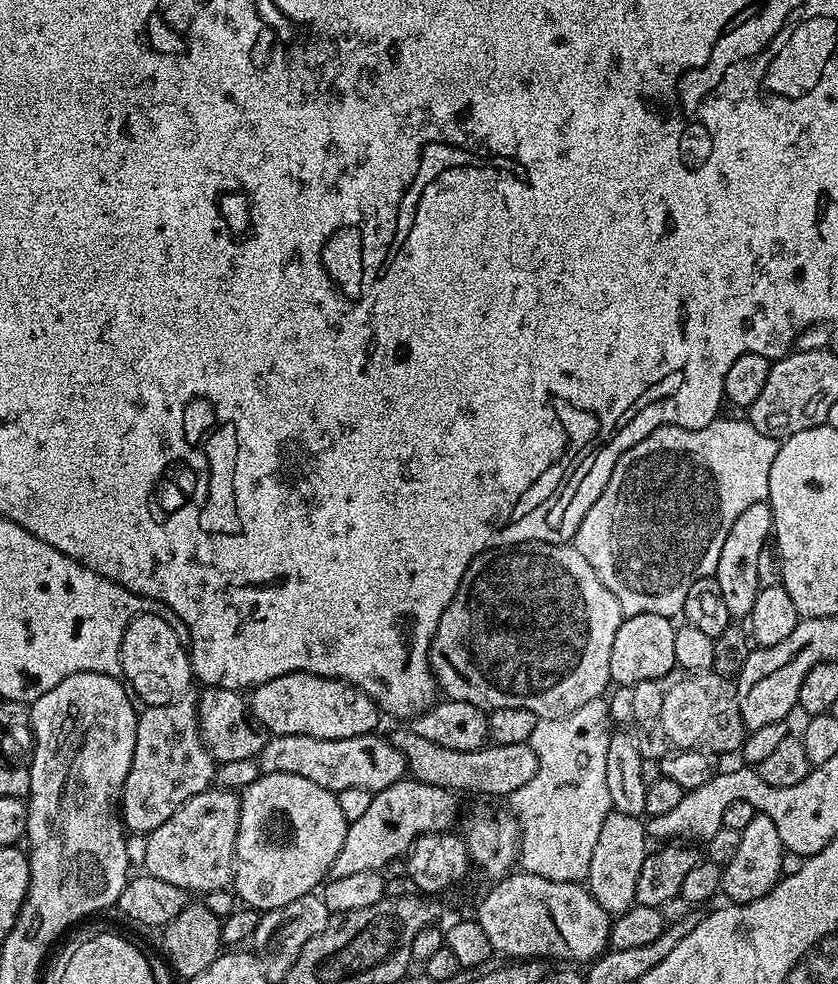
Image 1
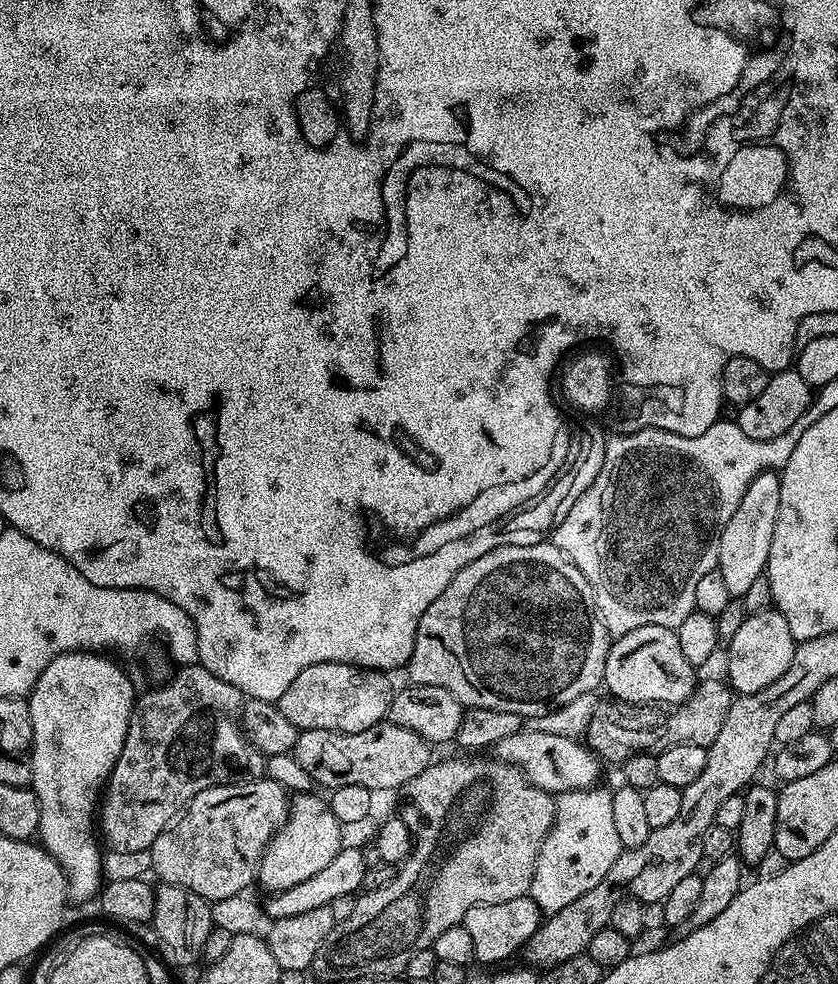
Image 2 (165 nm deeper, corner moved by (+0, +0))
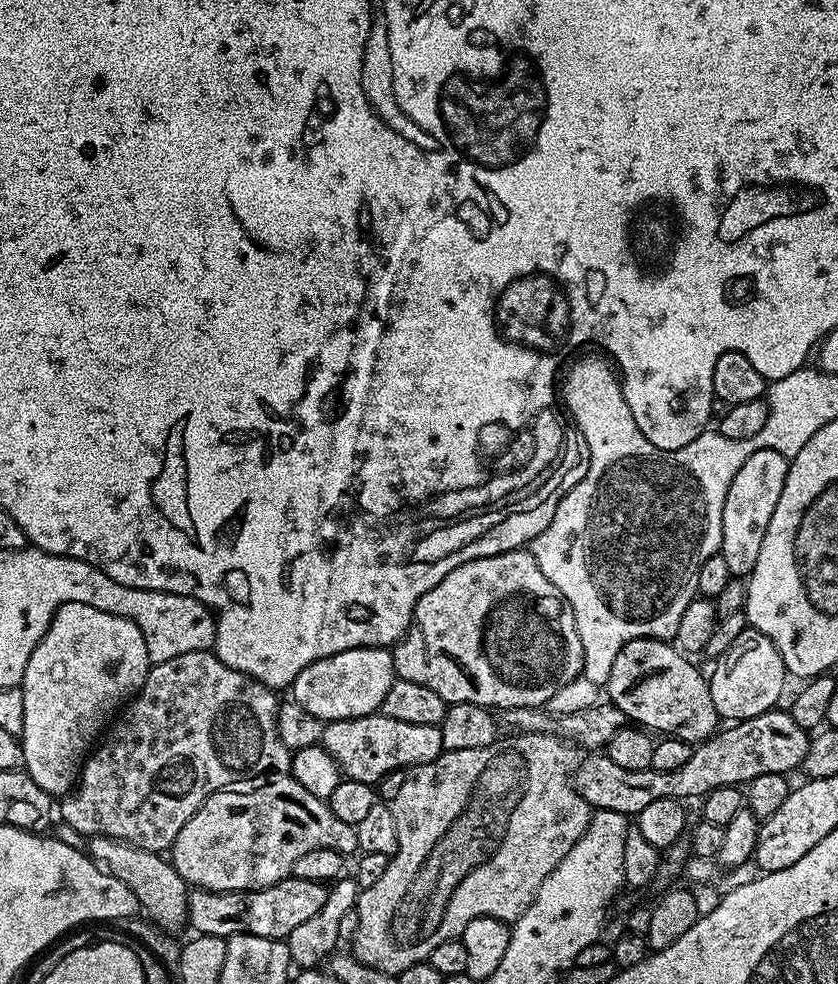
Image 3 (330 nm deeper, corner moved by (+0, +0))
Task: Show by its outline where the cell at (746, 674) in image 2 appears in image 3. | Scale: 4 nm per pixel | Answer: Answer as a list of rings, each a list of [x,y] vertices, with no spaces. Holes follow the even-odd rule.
[[[745,630],[730,646],[726,653],[728,668],[716,668],[710,672],[708,685],[710,698],[714,698],[714,710],[717,717],[724,722],[749,720],[758,714],[766,714],[777,707],[780,695],[784,692],[786,673],[782,654],[778,654],[778,646],[766,638],[766,634],[755,630]]]

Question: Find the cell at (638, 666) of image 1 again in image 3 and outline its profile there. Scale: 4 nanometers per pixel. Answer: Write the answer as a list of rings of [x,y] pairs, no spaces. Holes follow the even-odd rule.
[[[667,640],[630,642],[622,646],[618,658],[614,658],[614,666],[610,666],[607,699],[641,729],[660,732],[656,734],[684,740],[693,746],[711,740],[718,731],[714,698],[710,698],[705,673],[703,676],[688,660],[691,659]]]

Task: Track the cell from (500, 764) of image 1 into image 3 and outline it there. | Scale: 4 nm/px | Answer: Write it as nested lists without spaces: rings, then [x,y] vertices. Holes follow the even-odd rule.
[[[773,710],[758,714],[749,720],[733,723],[717,731],[711,740],[693,747],[690,759],[678,770],[626,770],[612,762],[606,754],[588,754],[579,761],[574,772],[576,789],[593,809],[602,812],[620,812],[625,818],[635,817],[658,798],[674,798],[688,802],[691,796],[703,798],[722,786],[746,786],[762,774],[784,776],[803,765],[810,739],[809,729],[794,722],[791,711]]]

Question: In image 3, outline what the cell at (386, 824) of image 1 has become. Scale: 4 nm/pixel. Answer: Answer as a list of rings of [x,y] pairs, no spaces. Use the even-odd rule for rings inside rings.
[[[289,878],[280,880],[269,888],[257,892],[201,892],[188,893],[187,927],[201,936],[237,936],[239,932],[249,932],[262,938],[285,939],[290,930],[301,922],[314,918],[322,910],[328,897],[328,888],[318,882],[306,882]]]

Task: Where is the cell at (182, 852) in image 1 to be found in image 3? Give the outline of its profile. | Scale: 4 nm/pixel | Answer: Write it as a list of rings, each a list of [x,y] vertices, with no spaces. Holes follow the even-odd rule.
[[[289,774],[269,779],[267,782],[253,787],[251,790],[215,792],[210,798],[206,798],[206,802],[202,802],[202,806],[190,818],[190,822],[186,822],[186,826],[182,826],[182,830],[178,830],[178,838],[174,838],[170,849],[170,859],[174,870],[178,870],[181,878],[193,889],[201,892],[257,892],[260,888],[269,888],[280,880],[289,879],[292,876],[294,862],[298,862],[298,858],[302,858],[302,854],[310,854],[310,850],[318,850],[319,848],[329,848],[341,854],[349,854],[348,852],[355,853],[357,851],[355,827],[342,822],[342,818],[334,818],[334,814],[328,809],[327,803],[323,799],[310,794],[309,790],[306,790],[306,787],[300,785]]]

